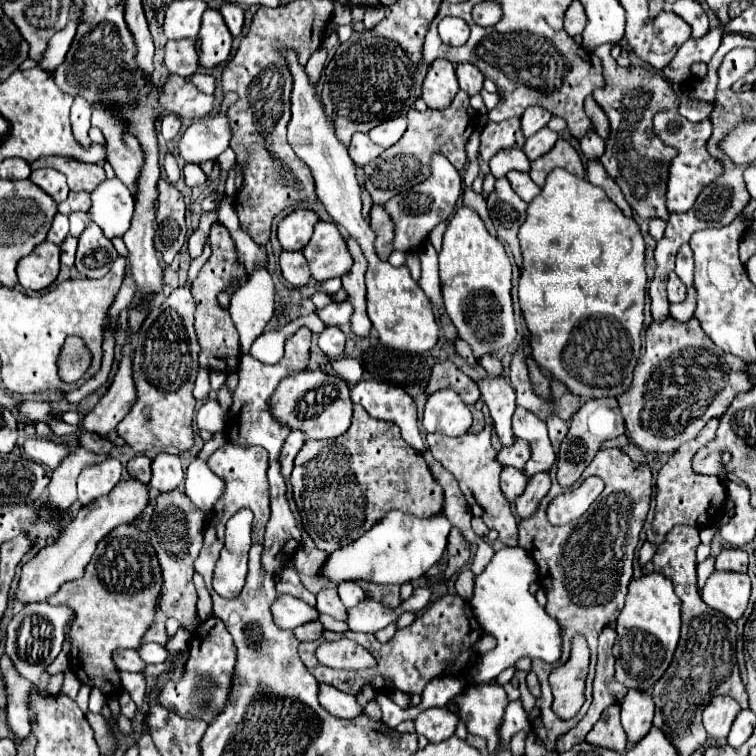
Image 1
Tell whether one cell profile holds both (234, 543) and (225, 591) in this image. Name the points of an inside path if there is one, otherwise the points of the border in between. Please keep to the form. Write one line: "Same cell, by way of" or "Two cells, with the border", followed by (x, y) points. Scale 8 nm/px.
Same cell, by way of (229, 582)

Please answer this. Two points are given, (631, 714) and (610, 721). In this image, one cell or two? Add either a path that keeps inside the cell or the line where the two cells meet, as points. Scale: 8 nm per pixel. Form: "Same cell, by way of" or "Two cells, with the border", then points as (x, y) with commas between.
Two cells, with the border (619, 704), (619, 708), (621, 711), (621, 726), (623, 727), (624, 737)

